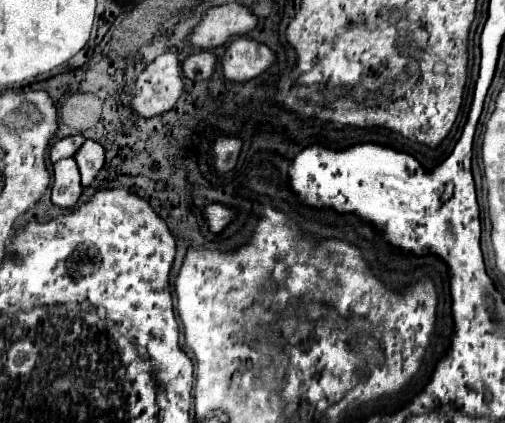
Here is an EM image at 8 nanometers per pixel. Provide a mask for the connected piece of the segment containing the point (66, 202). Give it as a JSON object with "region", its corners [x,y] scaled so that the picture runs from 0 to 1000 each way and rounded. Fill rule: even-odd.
{"region":[[[127,374],[115,378],[103,392],[103,482],[119,487],[119,492],[143,492],[158,459],[162,459],[162,440],[158,440],[158,407],[154,392],[147,383],[147,374]]]}

